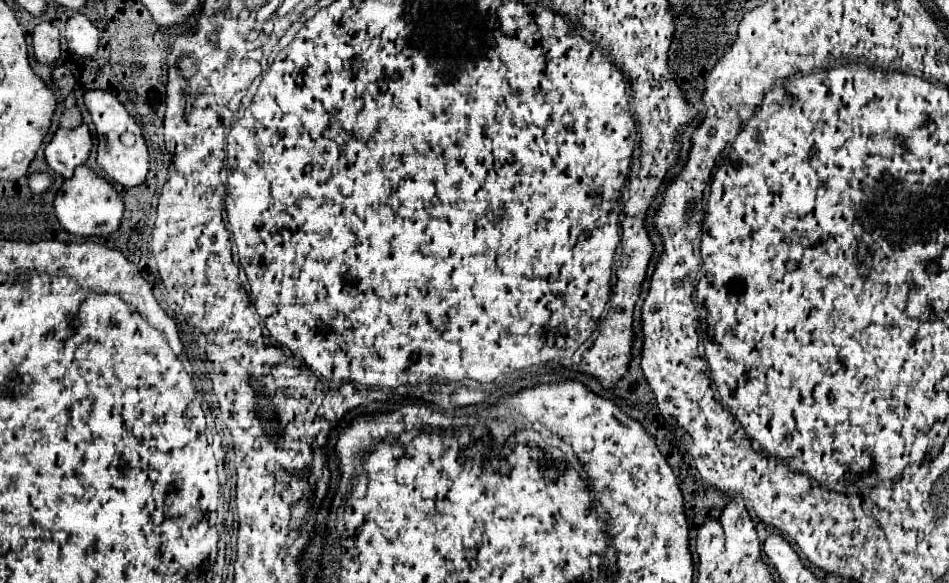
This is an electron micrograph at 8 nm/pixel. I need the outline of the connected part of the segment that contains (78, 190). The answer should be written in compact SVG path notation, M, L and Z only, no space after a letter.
M78 166L72 180L66 180L54 200L56 216L64 230L68 230L74 236L80 238L92 238L92 236L108 236L114 234L120 228L122 216L124 216L124 202L118 194L118 190L102 176L92 172L86 166Z

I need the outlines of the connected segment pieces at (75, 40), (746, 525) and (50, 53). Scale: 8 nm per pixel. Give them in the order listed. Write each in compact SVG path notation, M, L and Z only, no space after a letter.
M74 14L66 22L66 40L70 50L74 50L78 56L84 56L84 58L94 56L100 46L98 30L84 14Z
M732 500L720 512L720 524L726 534L726 548L736 552L738 558L760 556L760 540L754 522L746 510L744 500Z
M42 22L34 30L34 54L36 60L42 64L52 64L60 58L60 48L58 48L60 32L54 28L50 22Z

